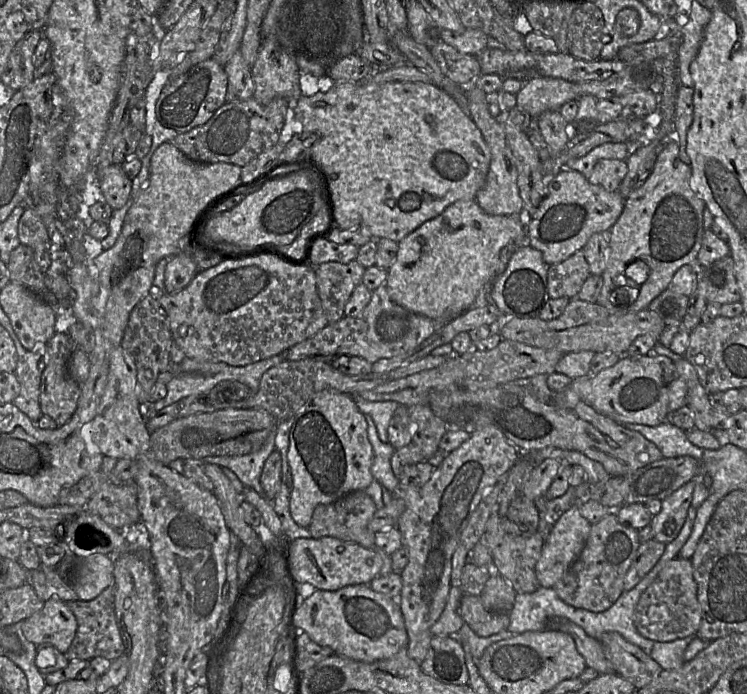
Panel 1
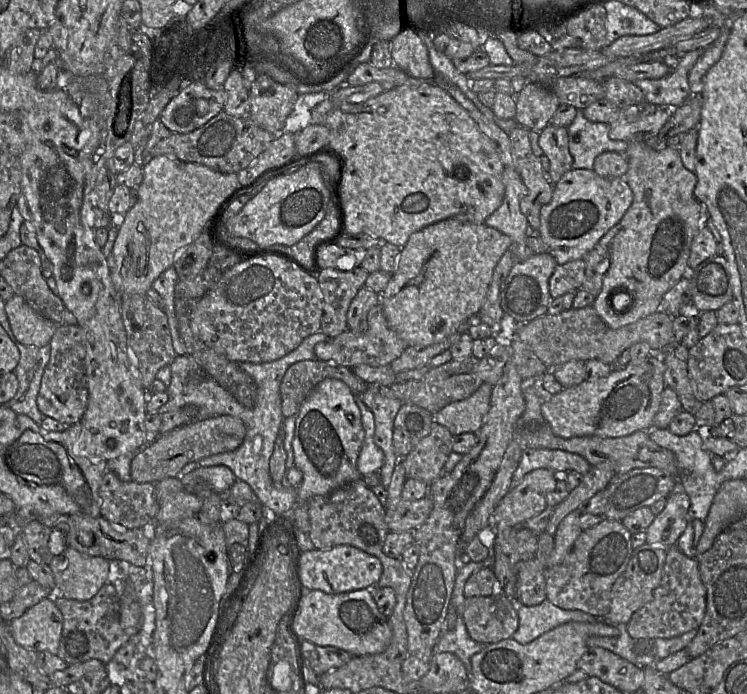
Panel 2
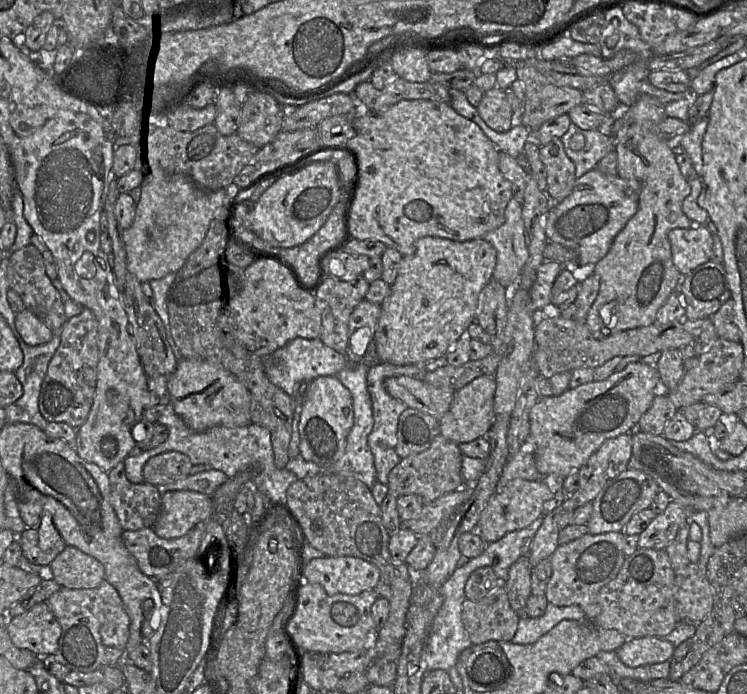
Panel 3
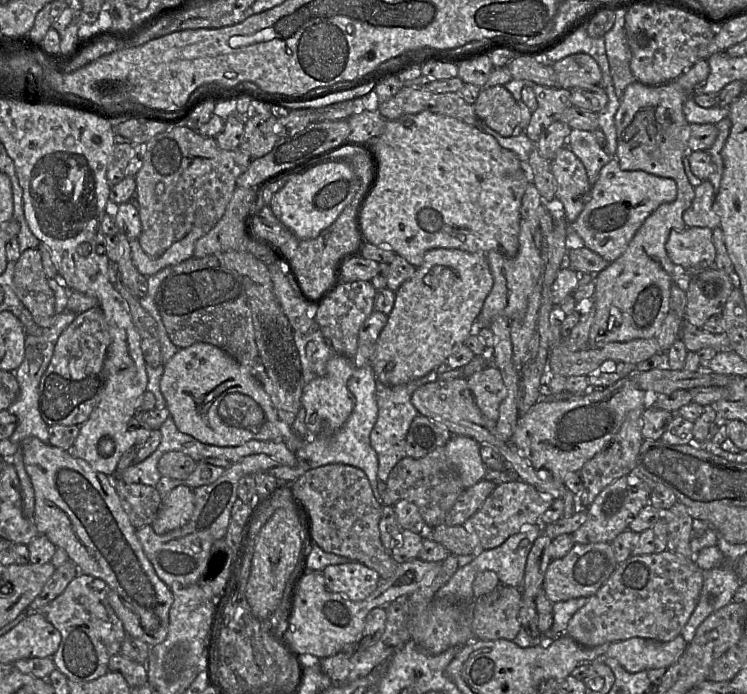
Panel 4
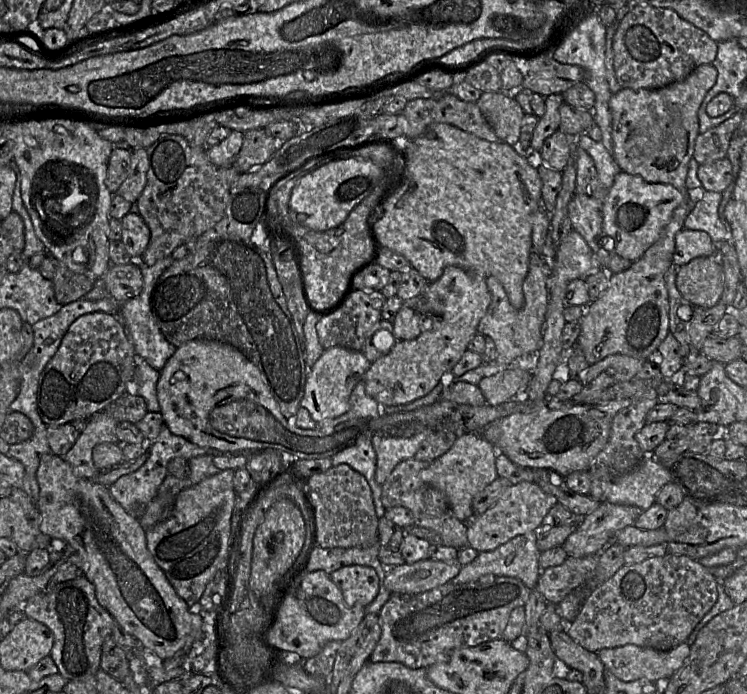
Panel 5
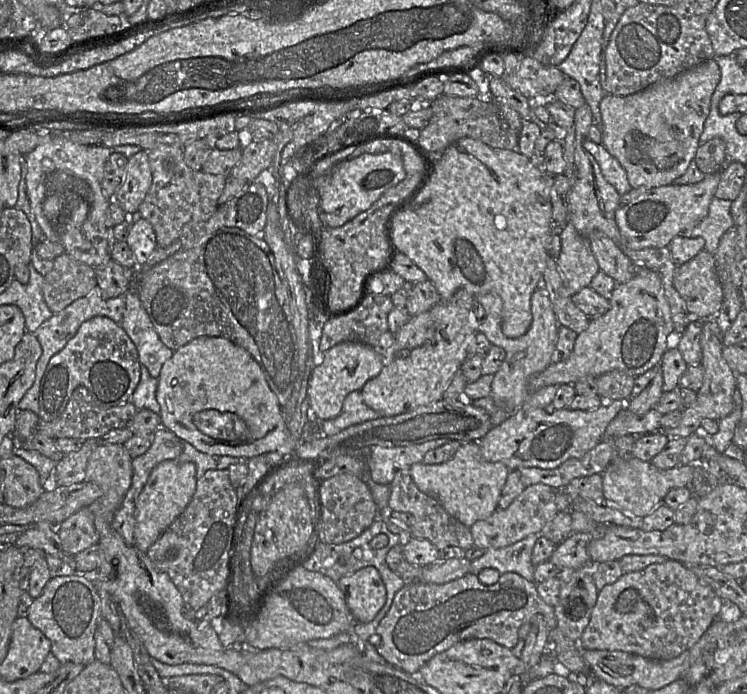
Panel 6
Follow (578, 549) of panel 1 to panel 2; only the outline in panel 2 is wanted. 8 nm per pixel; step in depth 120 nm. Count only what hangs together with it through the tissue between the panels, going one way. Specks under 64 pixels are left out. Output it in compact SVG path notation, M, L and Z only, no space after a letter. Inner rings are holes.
M573 511L566 515L559 523L554 534L554 548L547 561L545 569L551 568L565 558L572 549L576 539L582 532L579 525L579 511Z

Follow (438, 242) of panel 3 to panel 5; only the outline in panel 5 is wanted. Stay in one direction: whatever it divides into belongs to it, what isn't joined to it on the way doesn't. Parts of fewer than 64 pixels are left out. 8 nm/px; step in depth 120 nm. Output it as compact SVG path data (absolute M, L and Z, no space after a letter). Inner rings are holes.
M448 266L444 269L442 275L435 281L429 281L427 287L419 295L403 300L403 304L400 310L397 312L392 324L393 324L393 336L394 344L390 351L383 354L375 361L371 362L371 365L363 377L365 391L368 396L373 398L379 404L383 406L397 406L402 404L407 404L418 398L421 398L428 394L439 382L445 373L449 373L452 368L461 359L464 352L468 349L467 345L477 331L477 325L481 318L484 316L489 304L491 302L491 293L488 289L486 283L486 277L473 273L471 271L465 270L457 266Z

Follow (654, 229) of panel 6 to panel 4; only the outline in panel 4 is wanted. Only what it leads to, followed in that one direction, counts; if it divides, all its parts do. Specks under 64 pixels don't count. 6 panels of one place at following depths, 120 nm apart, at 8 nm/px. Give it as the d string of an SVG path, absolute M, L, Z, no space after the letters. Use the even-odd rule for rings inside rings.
M612 158L602 167L598 180L591 187L591 198L577 219L569 223L569 230L578 234L585 247L608 262L619 258L645 219L660 205L670 203L677 196L674 180L643 171L624 171Z

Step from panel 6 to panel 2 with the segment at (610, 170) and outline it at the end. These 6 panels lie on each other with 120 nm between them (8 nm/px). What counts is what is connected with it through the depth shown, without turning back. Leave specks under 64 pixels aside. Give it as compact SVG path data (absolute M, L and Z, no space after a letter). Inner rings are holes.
M577 109L575 118L567 127L568 150L573 159L572 169L592 170L595 158L604 152L624 154L628 143L624 141L611 140L608 136L608 131L608 124L590 122L584 117L583 110Z

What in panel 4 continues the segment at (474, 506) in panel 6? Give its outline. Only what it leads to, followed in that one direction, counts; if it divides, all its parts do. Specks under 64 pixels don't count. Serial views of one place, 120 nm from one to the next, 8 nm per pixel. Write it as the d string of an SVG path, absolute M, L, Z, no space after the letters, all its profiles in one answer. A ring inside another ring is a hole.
M452 436L445 445L445 453L457 468L464 488L484 480L488 467L482 461L480 444L468 436Z

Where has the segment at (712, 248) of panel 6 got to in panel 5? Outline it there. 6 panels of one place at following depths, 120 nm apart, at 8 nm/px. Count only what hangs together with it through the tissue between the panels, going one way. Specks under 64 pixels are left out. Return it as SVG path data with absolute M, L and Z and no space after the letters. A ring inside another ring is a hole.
M702 191L696 196L696 203L684 221L684 229L707 232L717 245L722 241L730 241L730 227L722 221L718 208L722 194L715 191Z

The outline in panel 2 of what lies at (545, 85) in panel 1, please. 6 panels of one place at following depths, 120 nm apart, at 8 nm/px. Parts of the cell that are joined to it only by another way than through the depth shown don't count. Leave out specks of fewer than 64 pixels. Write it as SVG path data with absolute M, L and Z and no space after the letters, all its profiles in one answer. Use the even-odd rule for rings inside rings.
M528 81L515 98L514 120L529 131L540 133L560 106L557 96L545 85Z

